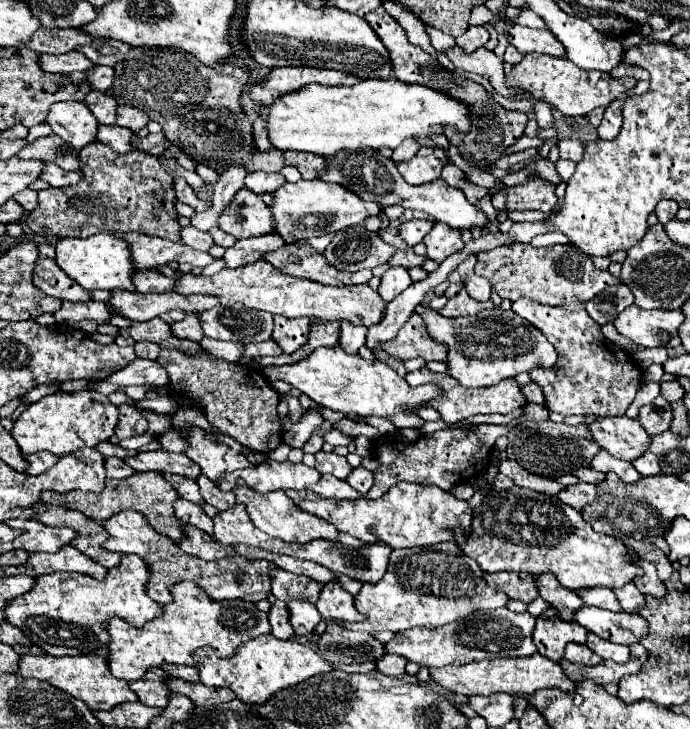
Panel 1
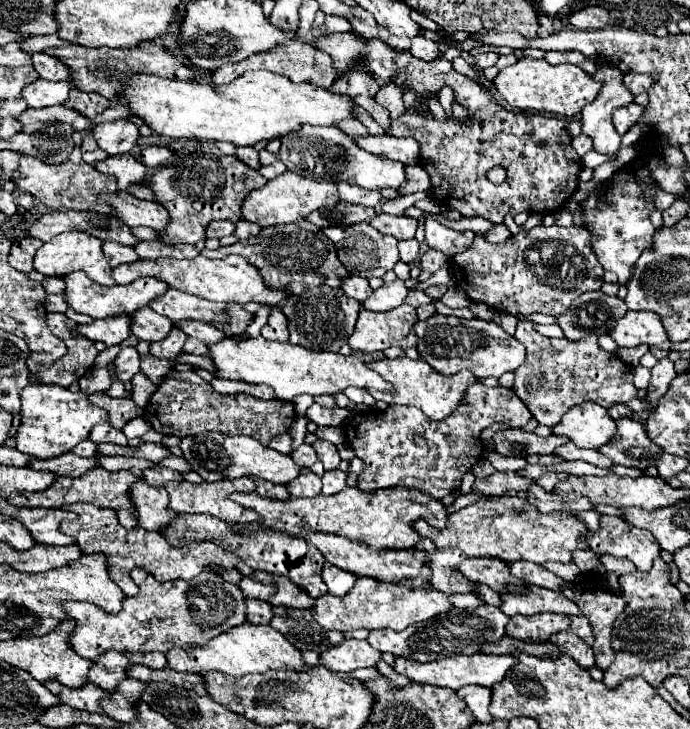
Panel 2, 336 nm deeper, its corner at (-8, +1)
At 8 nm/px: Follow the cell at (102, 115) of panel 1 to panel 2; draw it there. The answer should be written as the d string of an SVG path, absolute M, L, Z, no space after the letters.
M71 88L67 106L81 112L81 114L87 114L87 118L95 118L109 108L109 100L103 98L101 94L87 94L77 88Z

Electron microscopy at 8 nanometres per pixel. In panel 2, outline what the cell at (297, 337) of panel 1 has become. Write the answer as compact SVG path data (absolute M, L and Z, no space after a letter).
M273 308L269 312L267 324L261 328L261 336L267 340L279 340L289 342L289 330L287 330L287 318L281 314L279 308Z

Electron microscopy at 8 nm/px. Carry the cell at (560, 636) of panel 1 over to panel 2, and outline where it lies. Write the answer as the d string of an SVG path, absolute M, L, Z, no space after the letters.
M563 614L513 616L507 624L507 636L525 642L547 642L551 634L561 630L569 630L569 616Z

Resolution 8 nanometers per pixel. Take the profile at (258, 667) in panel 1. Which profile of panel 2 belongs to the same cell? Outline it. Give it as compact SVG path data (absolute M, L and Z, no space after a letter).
M241 624L235 626L217 638L213 638L209 644L195 648L193 652L185 652L183 648L175 646L167 652L169 668L181 670L181 672L203 672L203 670L217 670L231 676L243 676L243 674L263 674L267 670L305 670L309 668L301 656L301 650L291 646L283 634L279 634L271 626L255 626L255 624Z

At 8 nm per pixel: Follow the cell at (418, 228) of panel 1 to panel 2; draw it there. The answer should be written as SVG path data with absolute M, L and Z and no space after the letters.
M381 212L371 220L371 226L383 234L395 236L397 240L409 240L409 238L415 238L419 222L409 216L391 216Z

